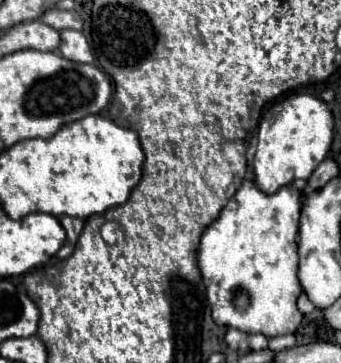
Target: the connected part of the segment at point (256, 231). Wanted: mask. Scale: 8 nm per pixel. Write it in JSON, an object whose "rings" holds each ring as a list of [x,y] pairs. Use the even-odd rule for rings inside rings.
{"rings":[[[246,180],[232,200],[222,208],[218,220],[214,220],[200,240],[198,266],[206,284],[206,296],[212,306],[212,318],[218,326],[230,326],[242,332],[260,332],[266,338],[294,334],[304,320],[304,314],[296,308],[296,300],[302,294],[298,280],[298,216],[300,216],[300,190],[284,186],[276,194],[262,194],[252,180]]]}

